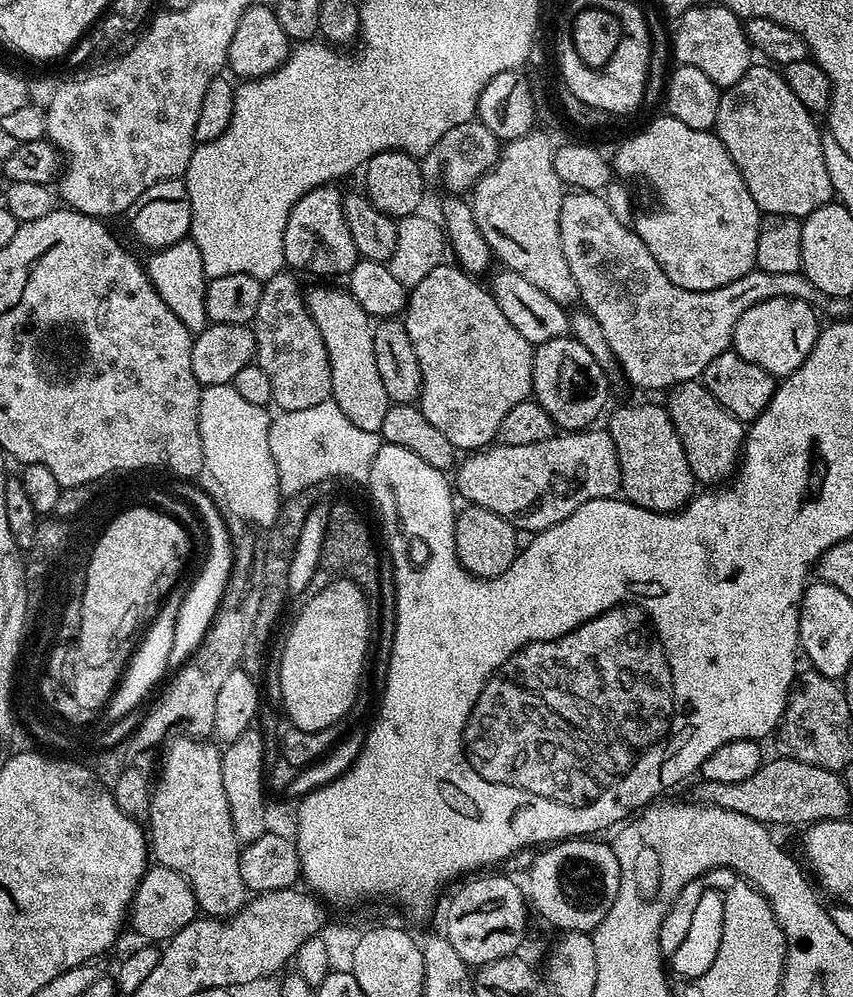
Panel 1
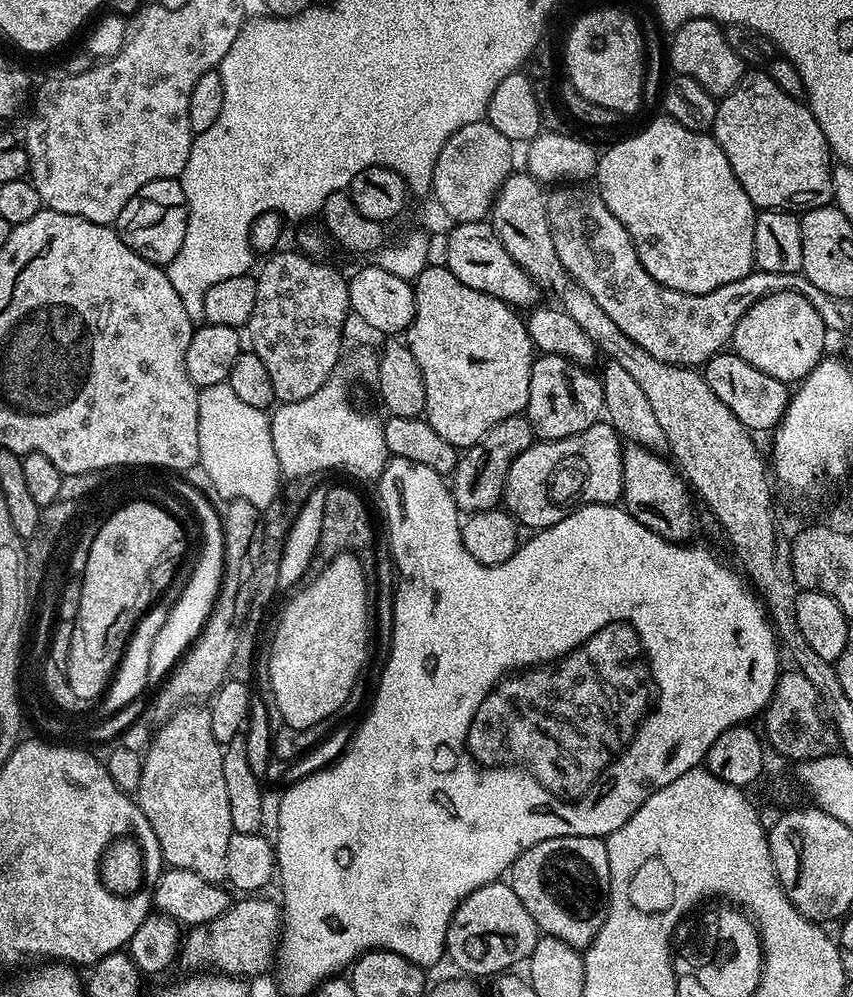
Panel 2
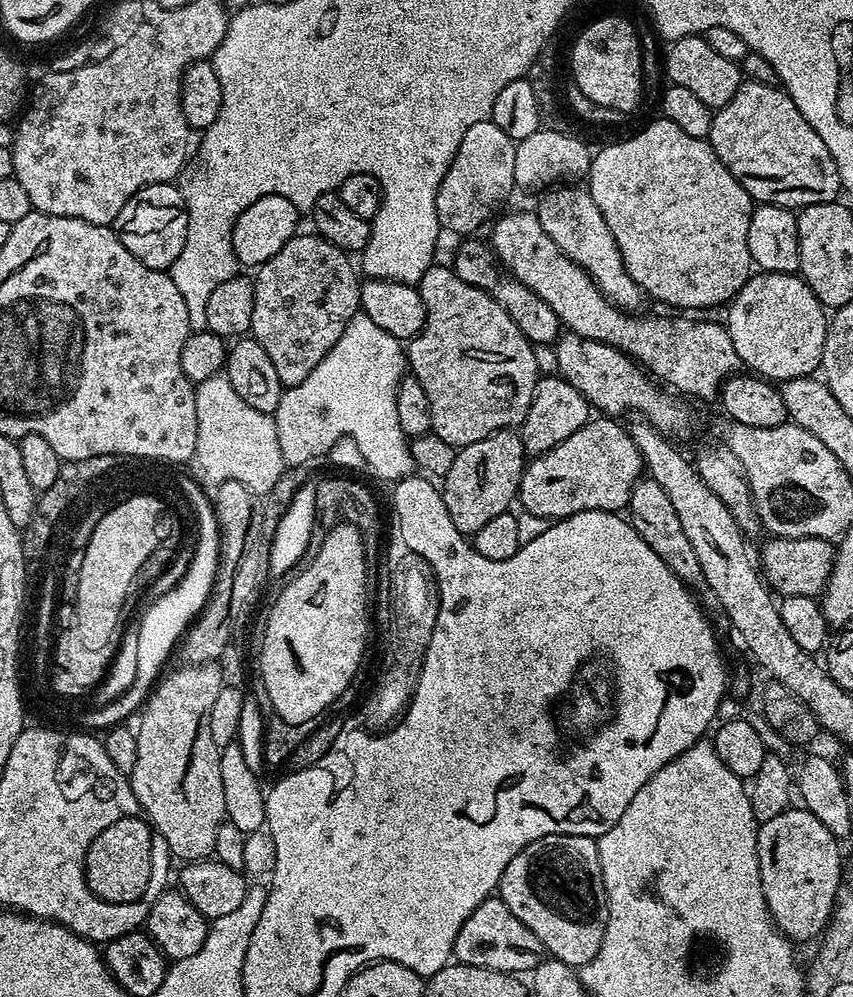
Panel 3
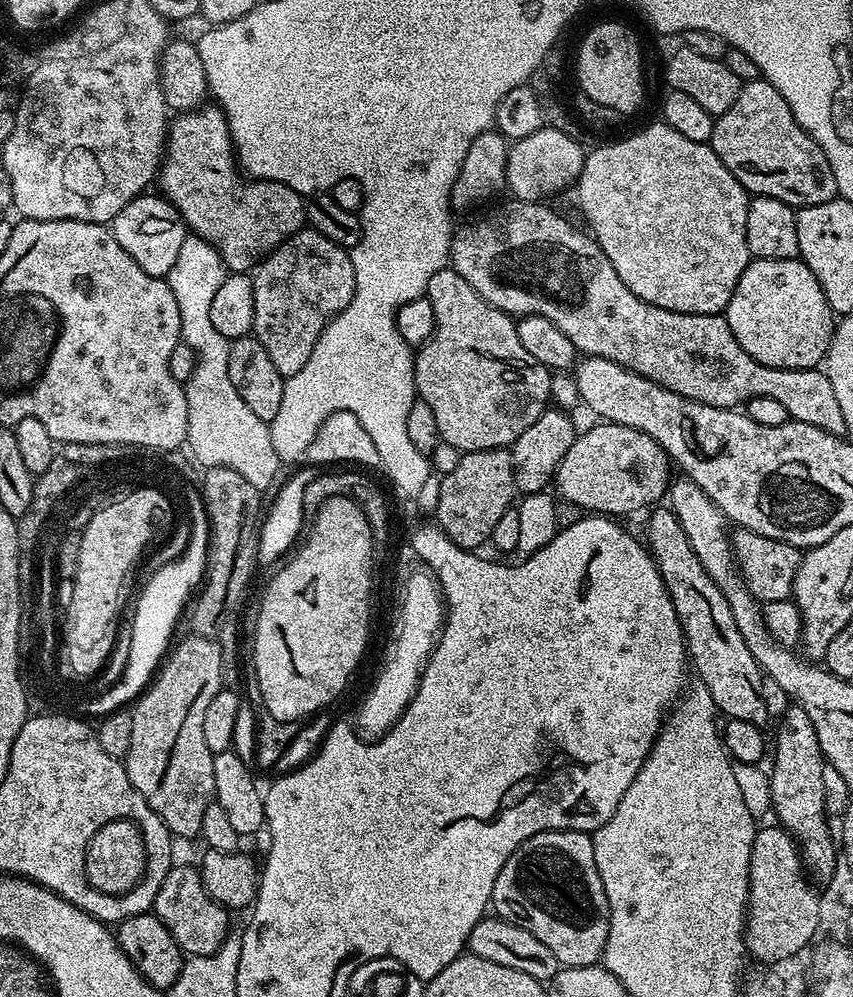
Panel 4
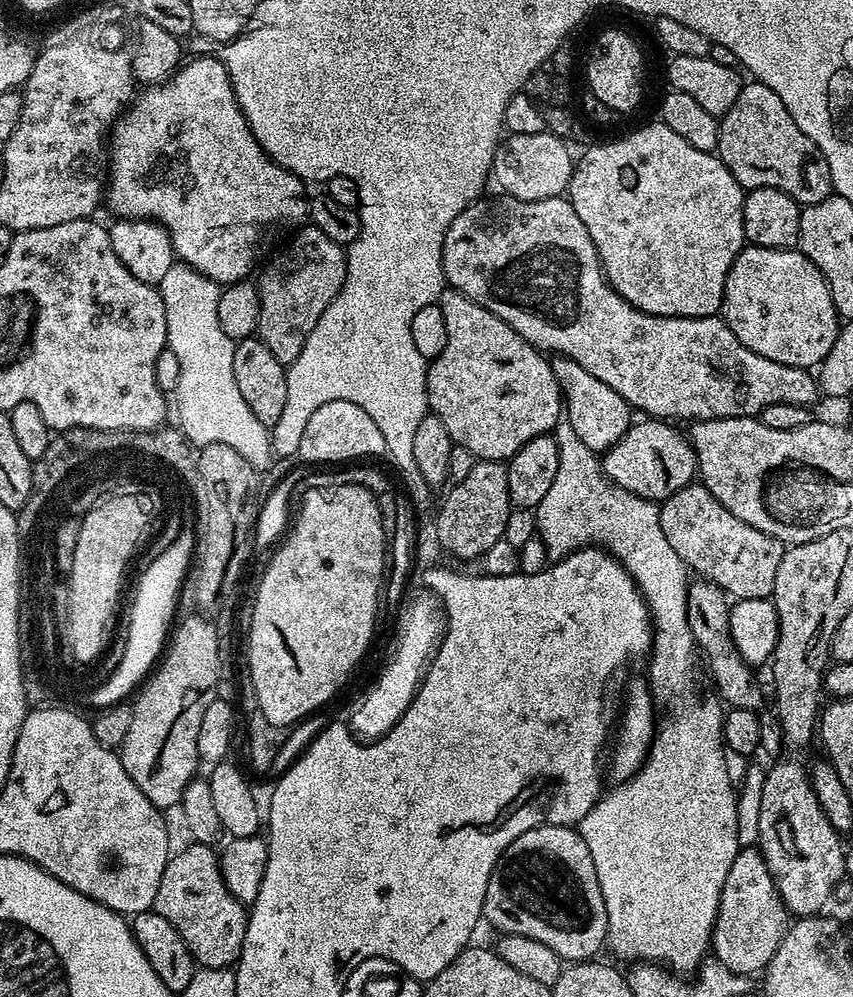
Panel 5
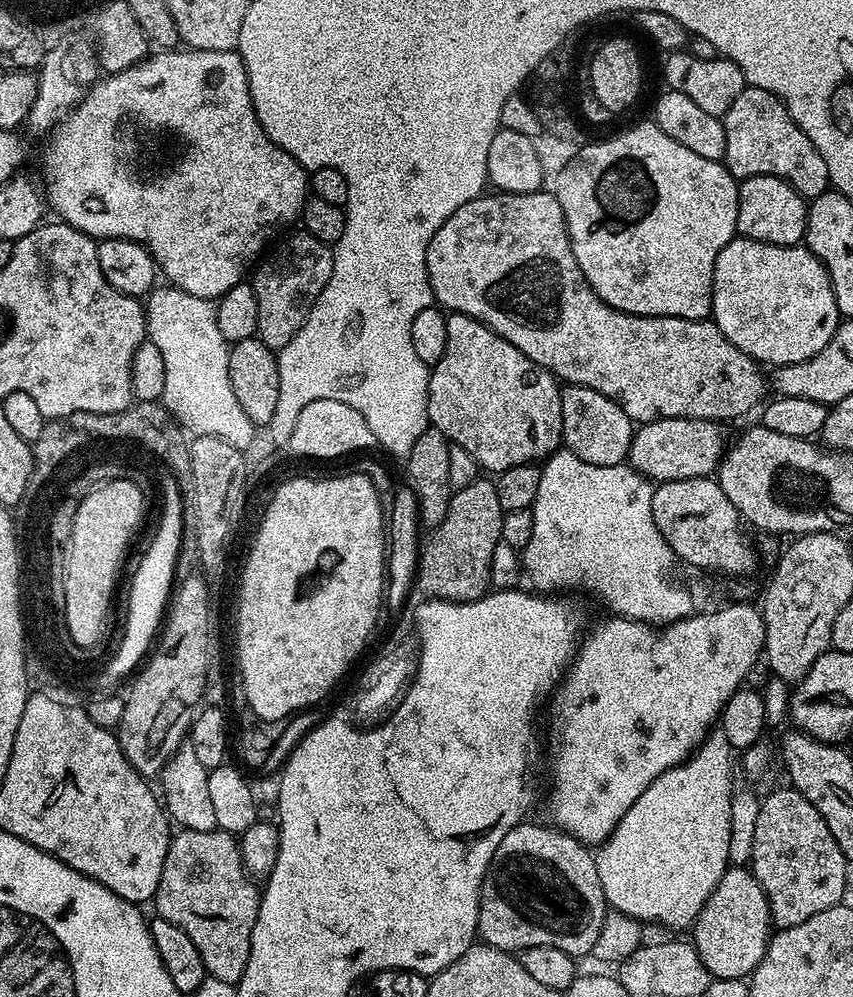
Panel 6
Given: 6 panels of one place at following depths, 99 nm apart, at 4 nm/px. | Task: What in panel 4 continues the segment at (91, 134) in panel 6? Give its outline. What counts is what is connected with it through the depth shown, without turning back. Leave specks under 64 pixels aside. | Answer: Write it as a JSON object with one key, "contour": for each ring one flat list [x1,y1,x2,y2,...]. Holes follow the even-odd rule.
{"contour":[[205,103,193,112,179,113,169,123,168,138,158,173,158,185,160,184,161,188,159,191,165,200,169,200,176,207,185,225,220,253,225,269,229,273,247,273,255,269,256,265,264,257,269,256,286,238,290,238,305,227,306,200,299,192,290,190,288,184,254,180,242,175,224,112,215,103,211,103]]}

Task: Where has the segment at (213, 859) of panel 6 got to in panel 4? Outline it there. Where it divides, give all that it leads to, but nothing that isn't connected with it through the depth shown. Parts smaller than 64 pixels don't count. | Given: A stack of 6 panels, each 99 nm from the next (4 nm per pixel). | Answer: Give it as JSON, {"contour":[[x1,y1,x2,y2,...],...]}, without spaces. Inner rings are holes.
{"contour":[[174,866,169,870,156,895,154,915,160,919,162,926,166,926,166,930,170,930,170,934,174,934,174,942,178,942,180,949,188,956,214,954,230,931,229,913,218,902,214,902,210,894,206,894,200,873,195,867]]}

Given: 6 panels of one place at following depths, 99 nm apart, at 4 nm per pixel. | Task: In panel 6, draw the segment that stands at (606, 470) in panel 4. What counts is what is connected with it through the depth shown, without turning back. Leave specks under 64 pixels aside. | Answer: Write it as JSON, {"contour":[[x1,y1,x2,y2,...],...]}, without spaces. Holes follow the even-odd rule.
{"contour":[[662,418,635,429,627,463,653,482,682,478,711,477,720,467,726,451,726,439,719,423,694,418]]}

